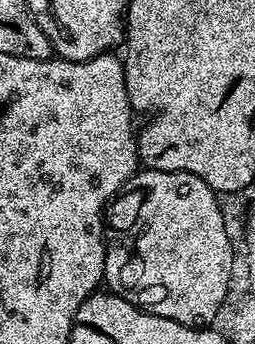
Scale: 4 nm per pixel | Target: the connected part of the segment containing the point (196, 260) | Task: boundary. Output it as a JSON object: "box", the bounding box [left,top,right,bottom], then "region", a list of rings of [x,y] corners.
{"box":[104,169,233,327],"region":[[[139,169],[110,199],[104,211],[106,273],[104,282],[113,293],[147,314],[164,316],[185,326],[213,327],[226,302],[233,248],[224,228],[218,195],[200,176],[188,172]]]}

